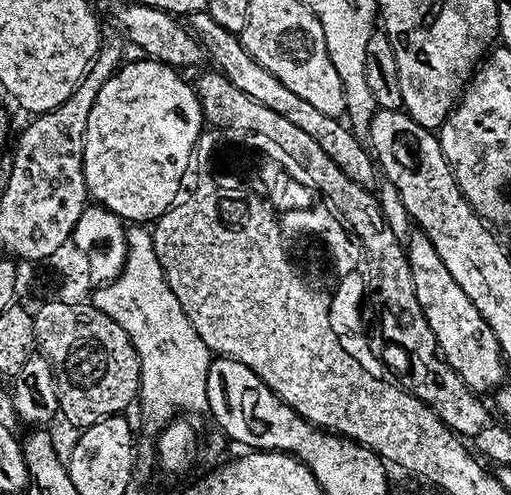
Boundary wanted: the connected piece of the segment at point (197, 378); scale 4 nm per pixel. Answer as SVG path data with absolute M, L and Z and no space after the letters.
M135 224L128 229L126 236L129 250L124 271L109 283L102 283L92 293L91 303L94 308L103 310L111 319L119 322L119 326L123 326L123 330L127 330L127 334L133 340L135 350L141 357L141 390L139 393L141 416L154 430L157 430L168 424L178 414L193 414L189 412L201 411L204 413L208 409L207 374L211 353L203 342L203 338L199 338L199 334L191 326L177 293L171 290L171 286L165 280L165 268L154 248L152 231L146 225Z

